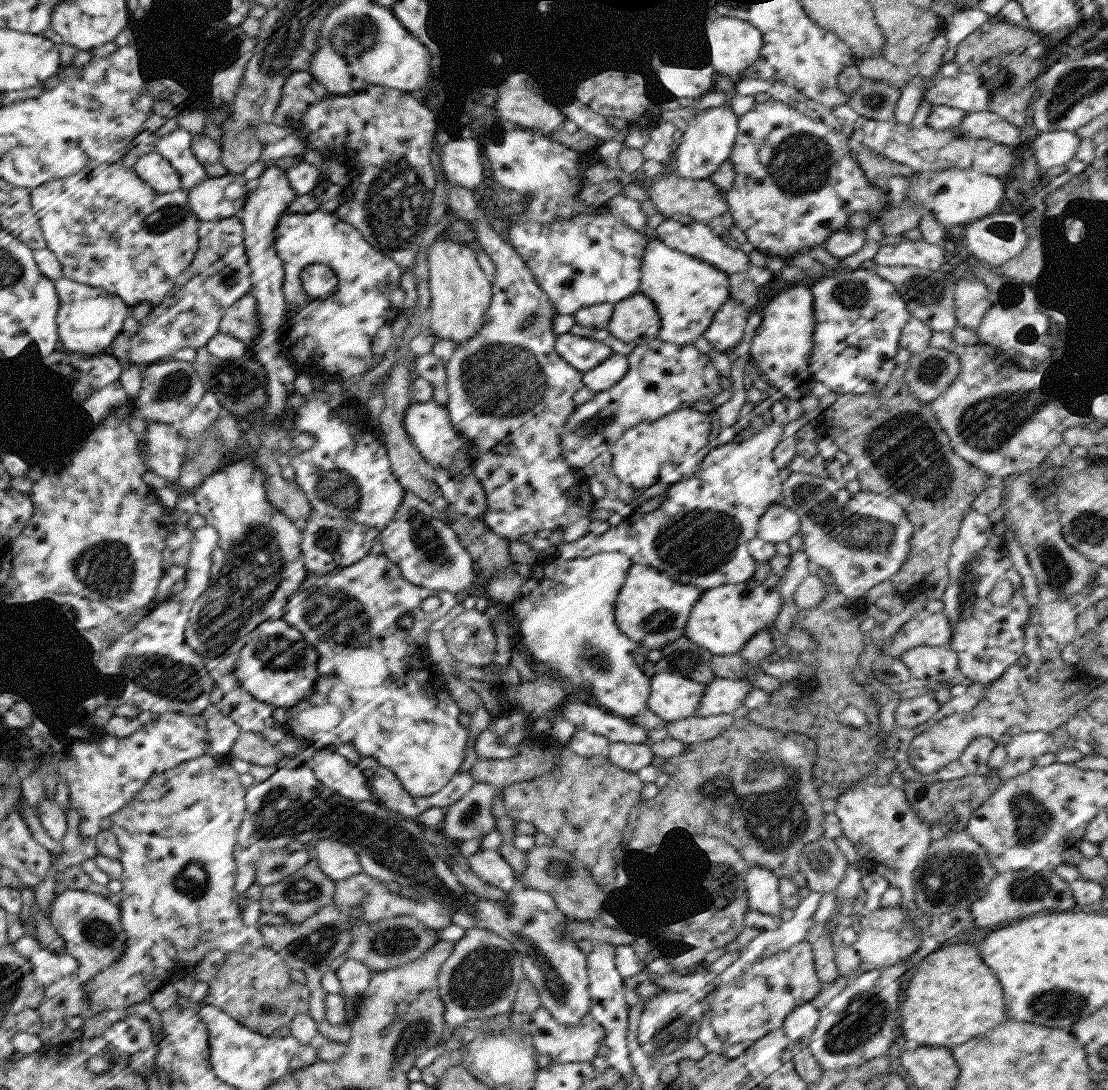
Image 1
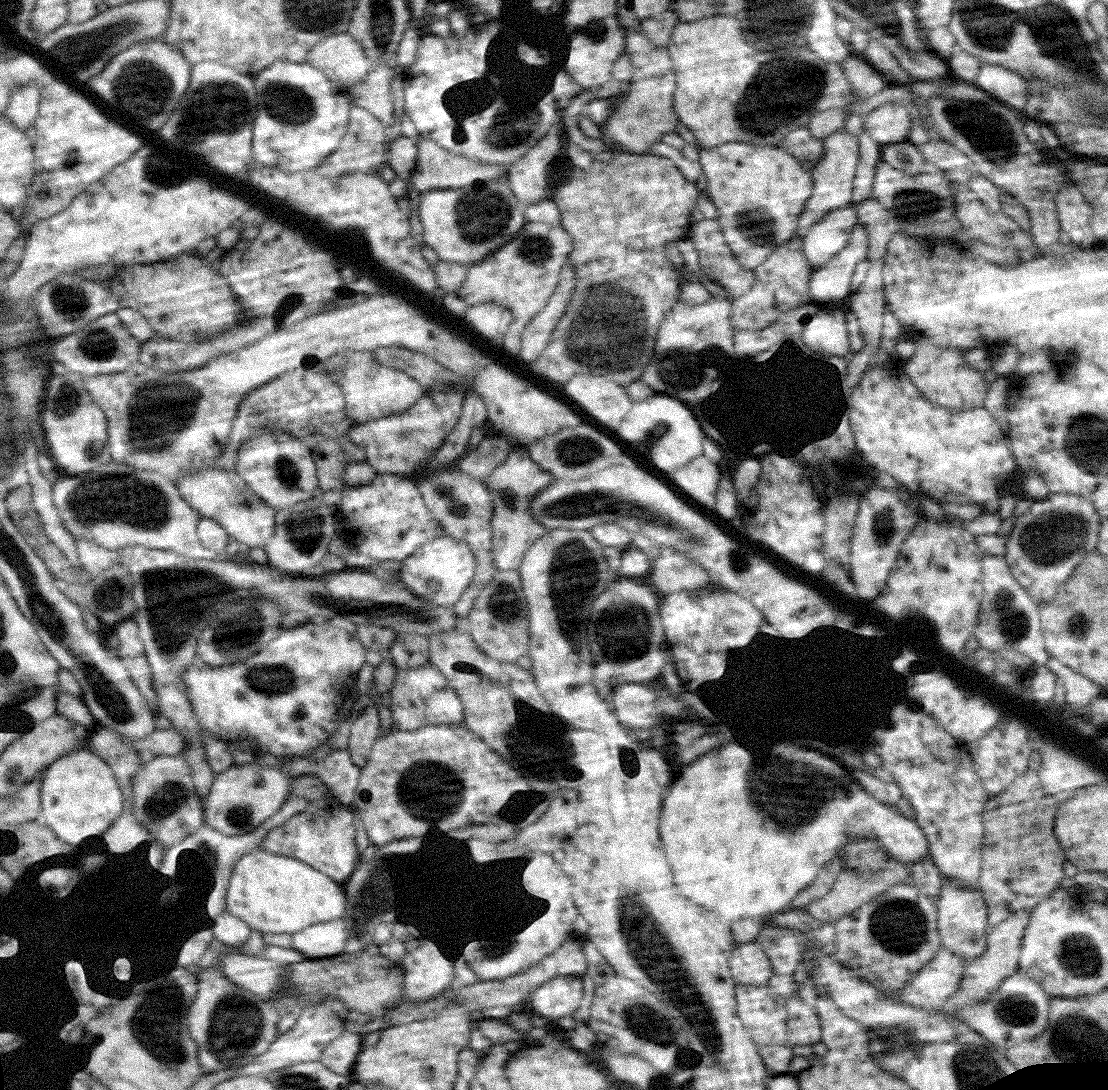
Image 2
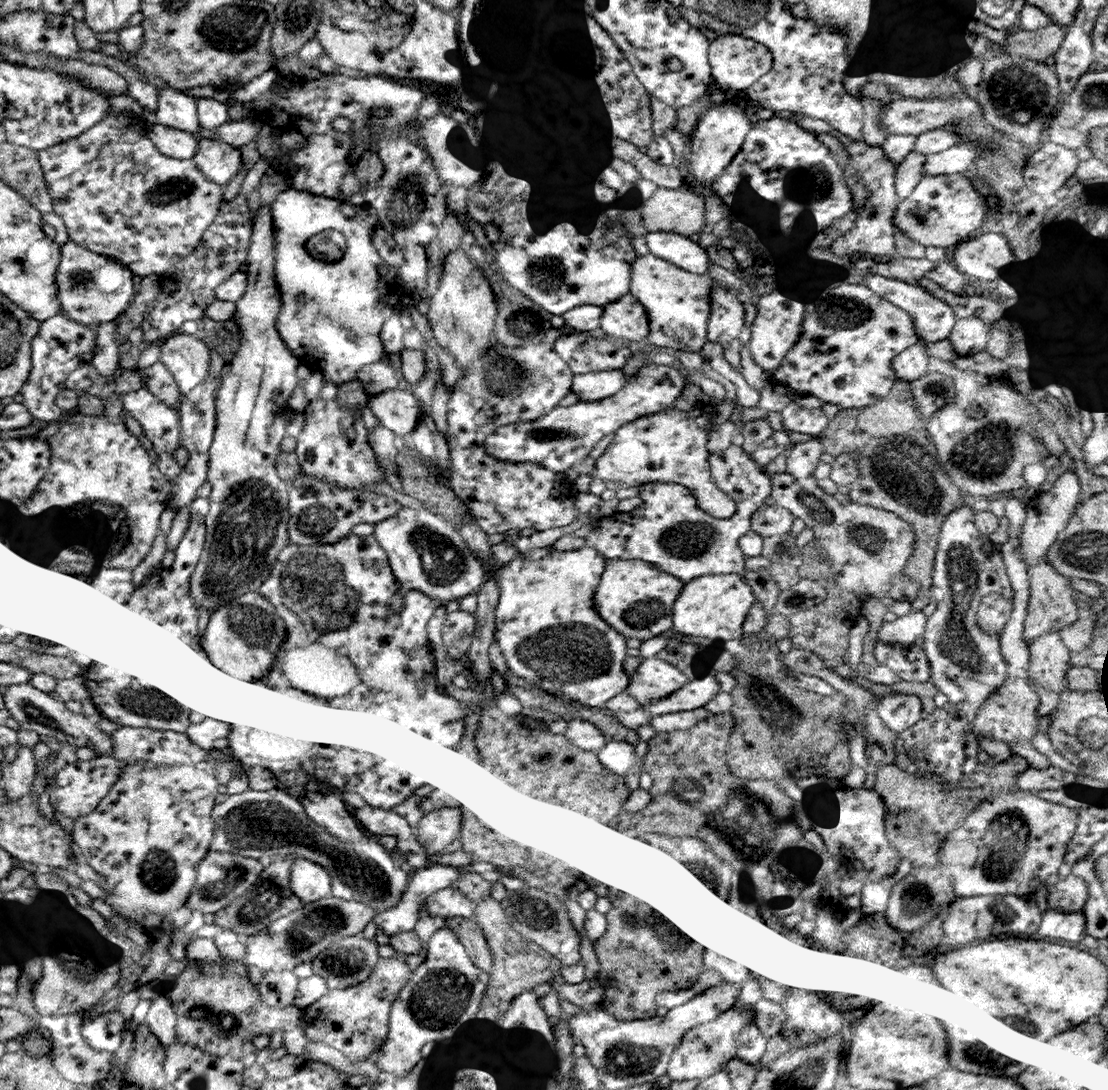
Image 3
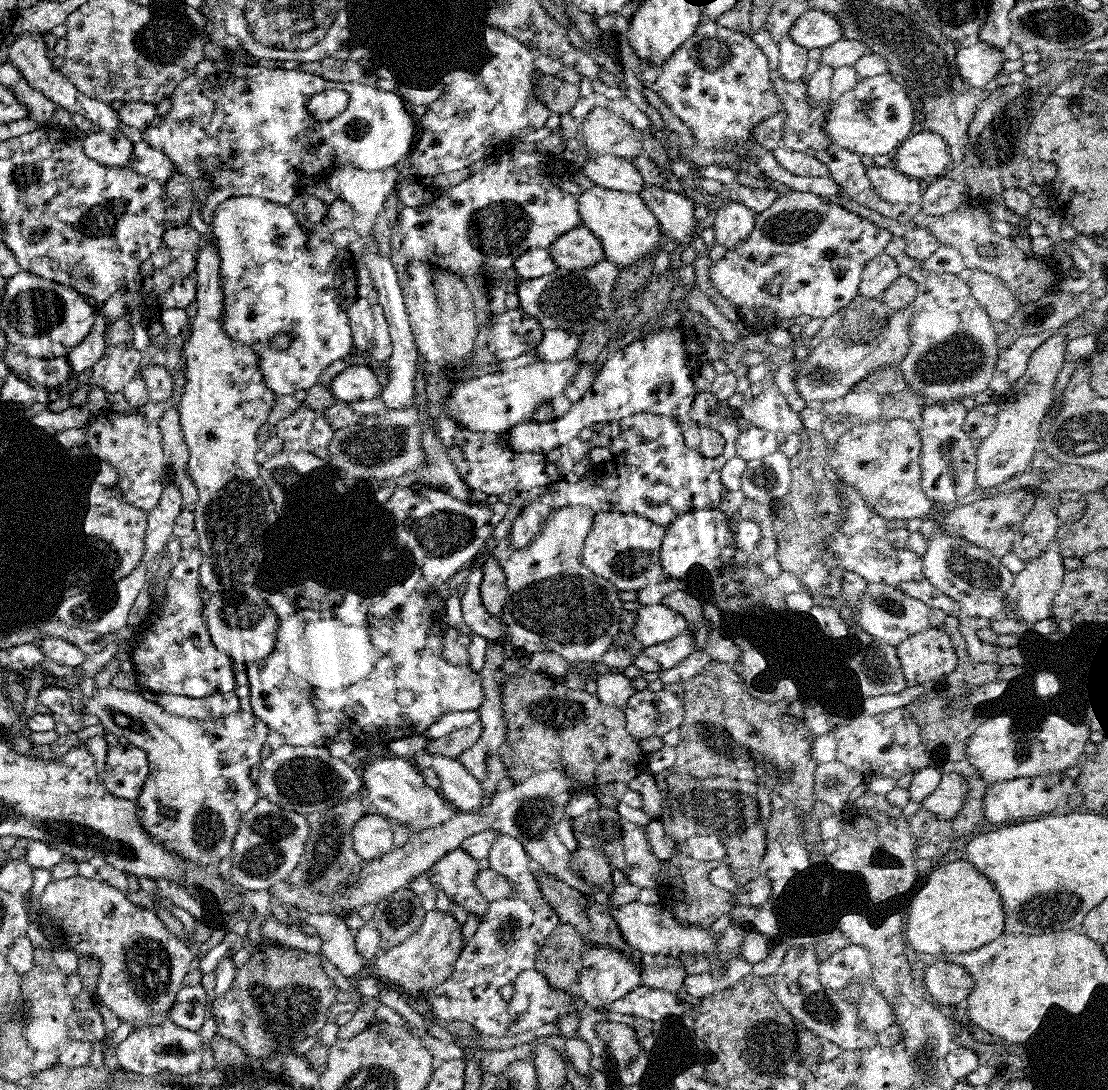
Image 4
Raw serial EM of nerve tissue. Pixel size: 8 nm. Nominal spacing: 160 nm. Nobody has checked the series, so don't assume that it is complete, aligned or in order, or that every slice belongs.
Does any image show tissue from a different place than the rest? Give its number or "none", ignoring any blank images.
2

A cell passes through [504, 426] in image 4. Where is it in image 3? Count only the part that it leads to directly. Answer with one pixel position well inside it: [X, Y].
[565, 436]

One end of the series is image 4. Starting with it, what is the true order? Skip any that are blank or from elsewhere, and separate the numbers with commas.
4, 3, 1

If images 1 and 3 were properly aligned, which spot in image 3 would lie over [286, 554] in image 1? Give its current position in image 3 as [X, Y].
[280, 534]

